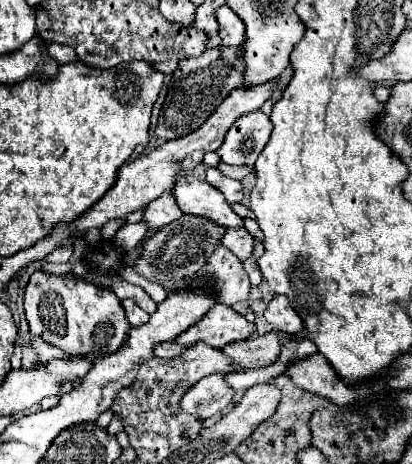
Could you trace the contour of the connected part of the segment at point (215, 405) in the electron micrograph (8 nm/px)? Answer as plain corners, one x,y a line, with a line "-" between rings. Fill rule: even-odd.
214,373
200,379
194,387
190,387
184,393
180,401
180,409
186,413
194,413
200,419
206,419
224,411
224,407
232,401
232,397
234,391
226,385
224,375

